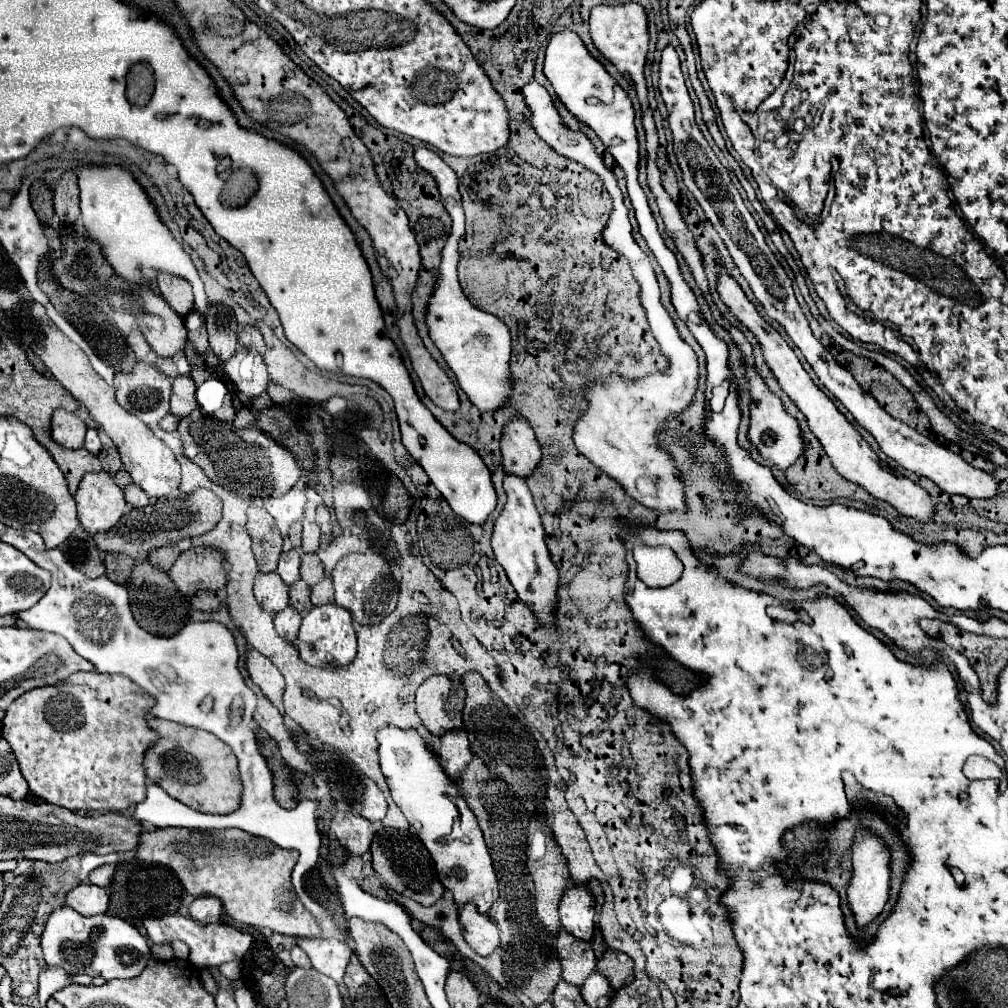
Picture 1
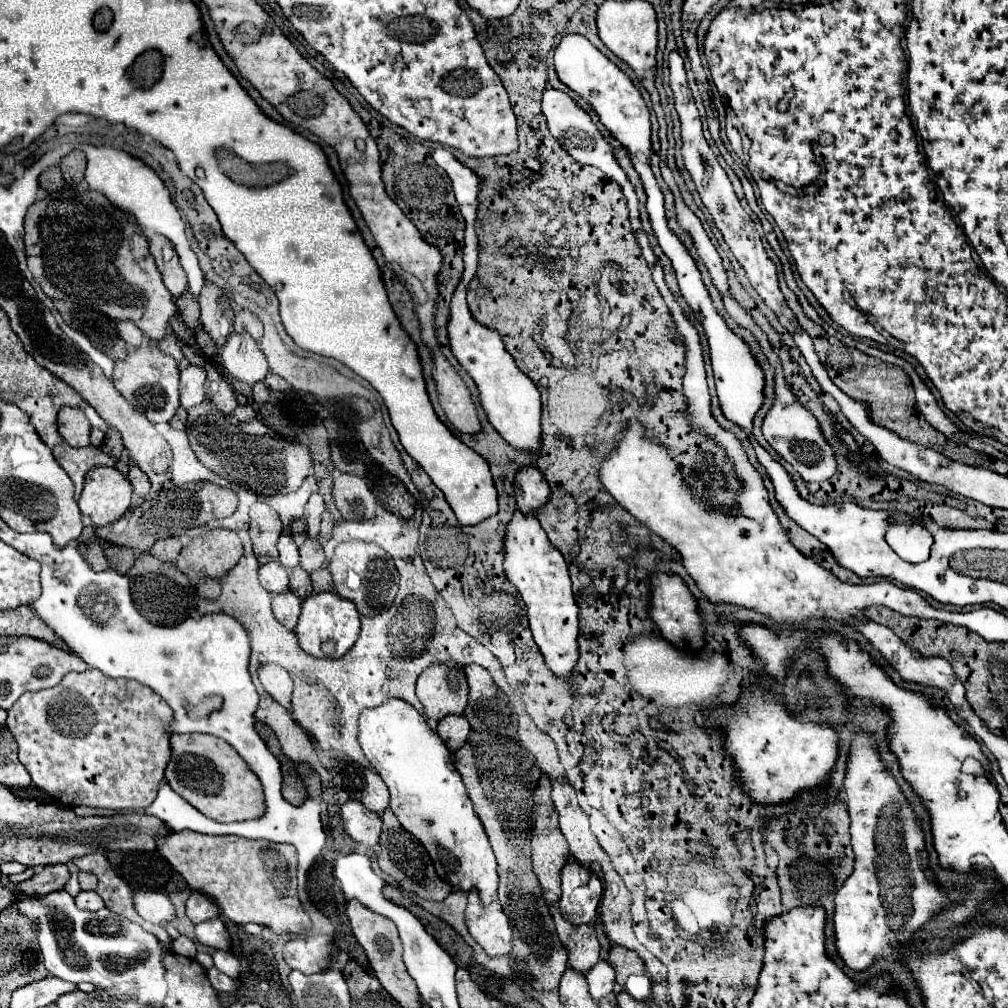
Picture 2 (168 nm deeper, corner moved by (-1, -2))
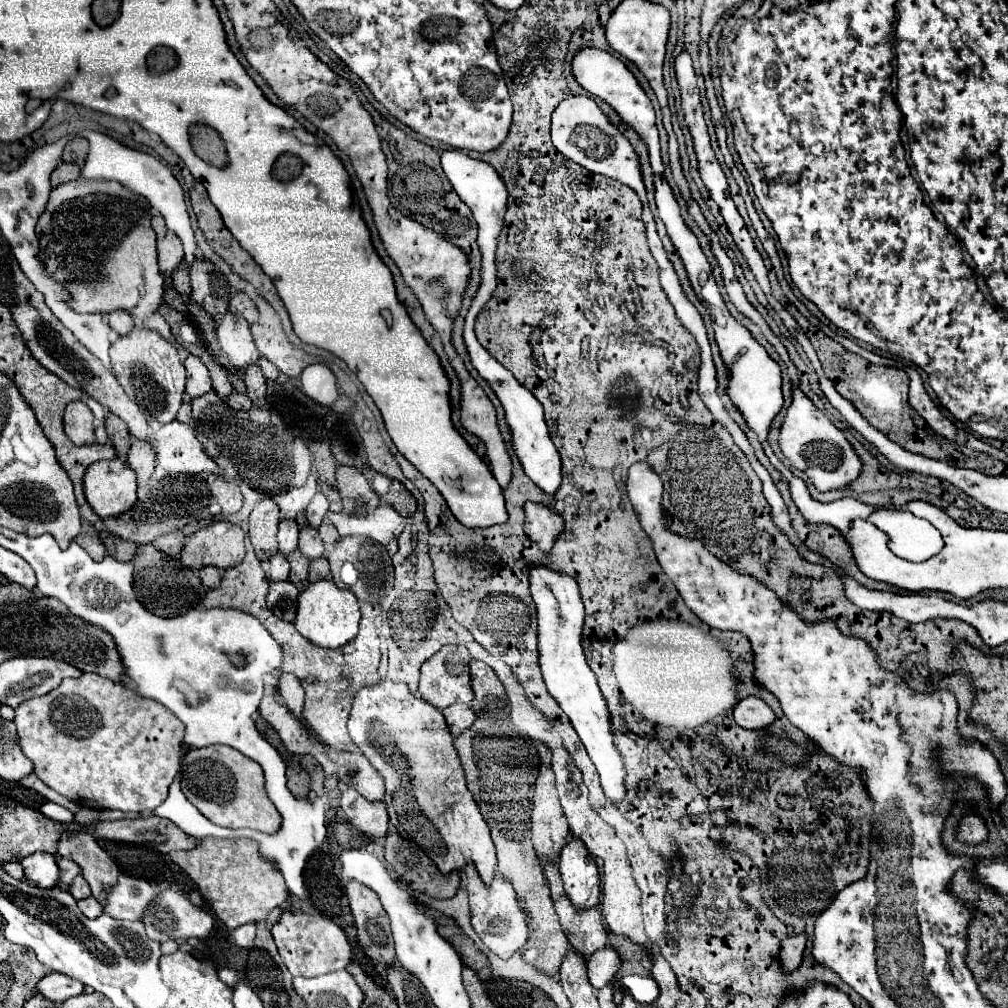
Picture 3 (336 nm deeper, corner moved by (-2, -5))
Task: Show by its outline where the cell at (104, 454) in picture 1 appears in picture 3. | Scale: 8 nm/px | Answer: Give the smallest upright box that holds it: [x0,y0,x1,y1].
[105,415,131,461]

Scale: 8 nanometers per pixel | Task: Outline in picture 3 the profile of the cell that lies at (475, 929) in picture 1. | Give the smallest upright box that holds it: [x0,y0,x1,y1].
[463,865,527,959]

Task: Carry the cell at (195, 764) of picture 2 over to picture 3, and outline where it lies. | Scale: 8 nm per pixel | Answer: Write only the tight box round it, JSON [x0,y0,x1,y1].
[181,745,279,833]

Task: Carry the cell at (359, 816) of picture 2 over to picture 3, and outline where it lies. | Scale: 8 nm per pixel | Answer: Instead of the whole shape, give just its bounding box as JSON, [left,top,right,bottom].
[341,789,387,839]

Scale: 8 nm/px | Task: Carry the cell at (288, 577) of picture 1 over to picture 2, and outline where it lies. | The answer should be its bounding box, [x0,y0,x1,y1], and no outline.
[278,534,298,568]

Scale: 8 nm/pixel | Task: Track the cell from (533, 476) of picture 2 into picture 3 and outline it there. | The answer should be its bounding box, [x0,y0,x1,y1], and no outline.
[525,501,563,551]

